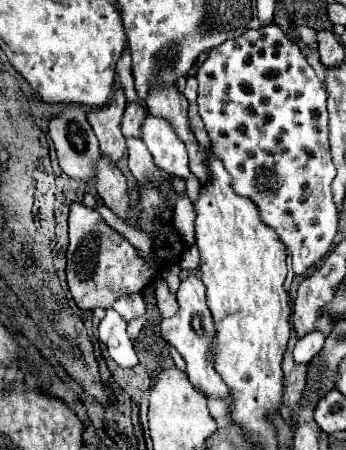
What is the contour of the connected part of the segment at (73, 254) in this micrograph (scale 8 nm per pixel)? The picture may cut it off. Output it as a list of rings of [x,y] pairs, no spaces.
[[[79,202],[71,206],[69,238],[71,244],[67,250],[67,286],[81,310],[109,310],[119,296],[141,292],[157,278],[157,274],[153,274],[147,262],[139,256],[137,248],[131,246],[111,226],[107,226],[95,208],[87,208]]]

